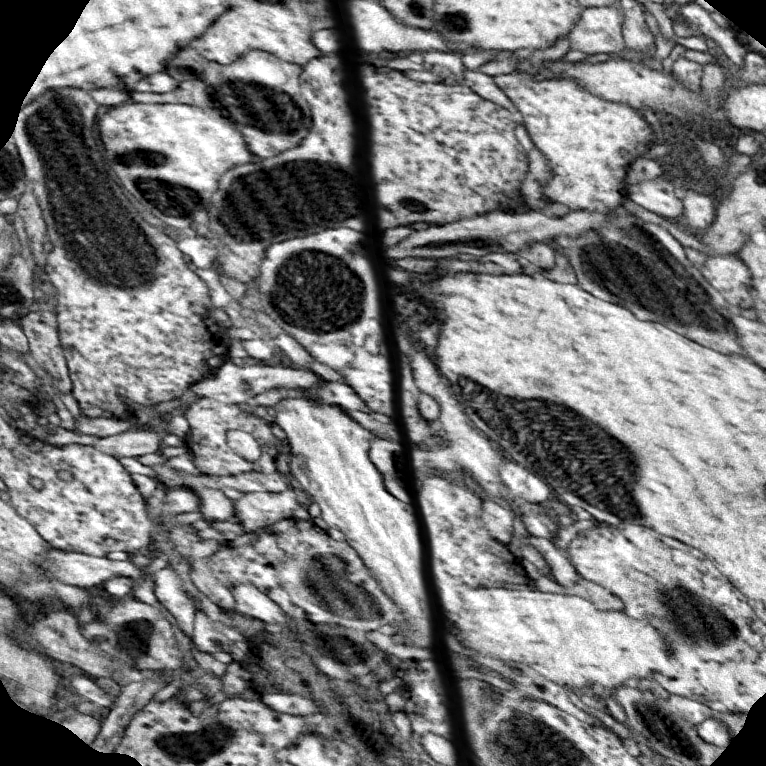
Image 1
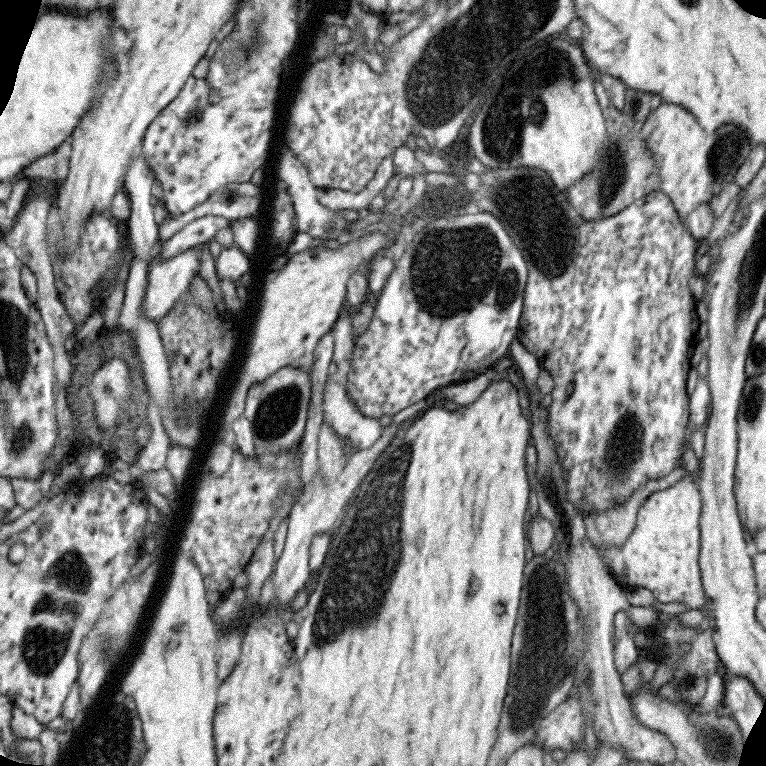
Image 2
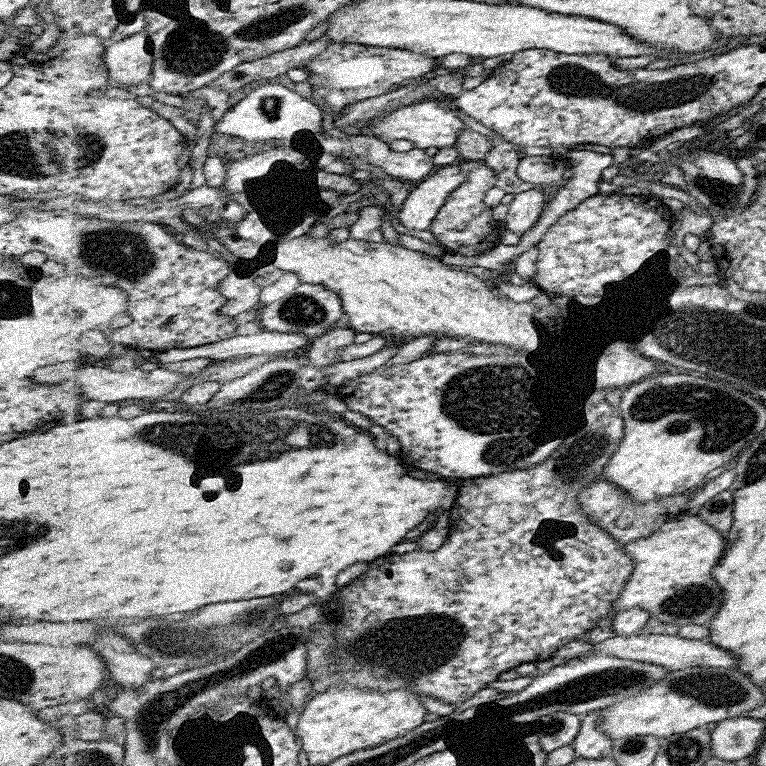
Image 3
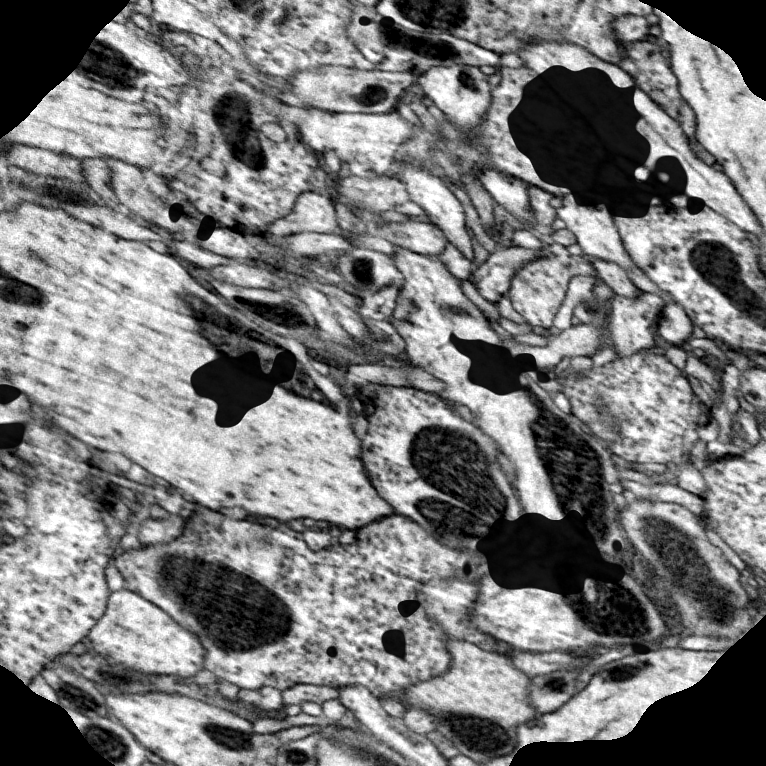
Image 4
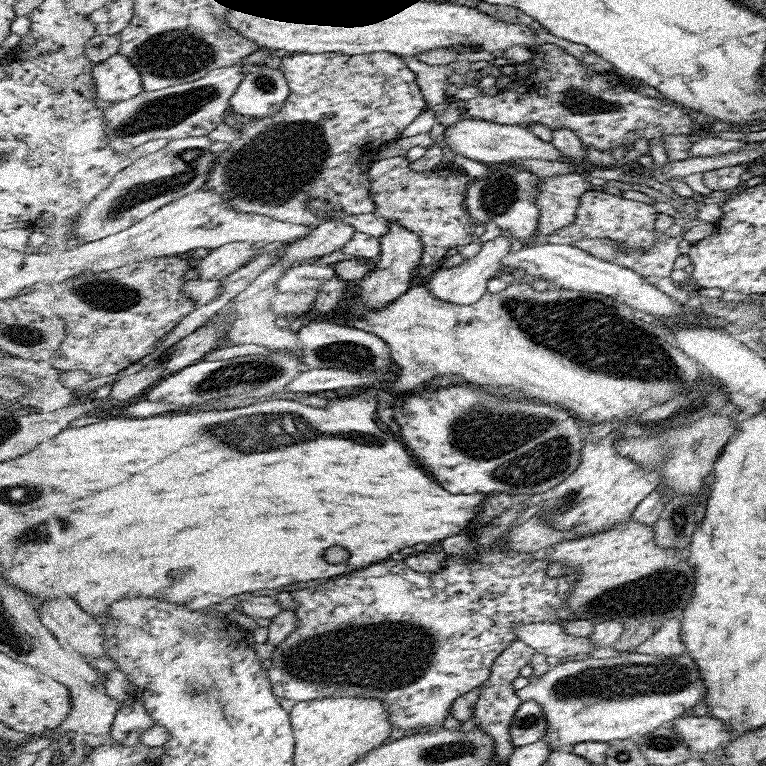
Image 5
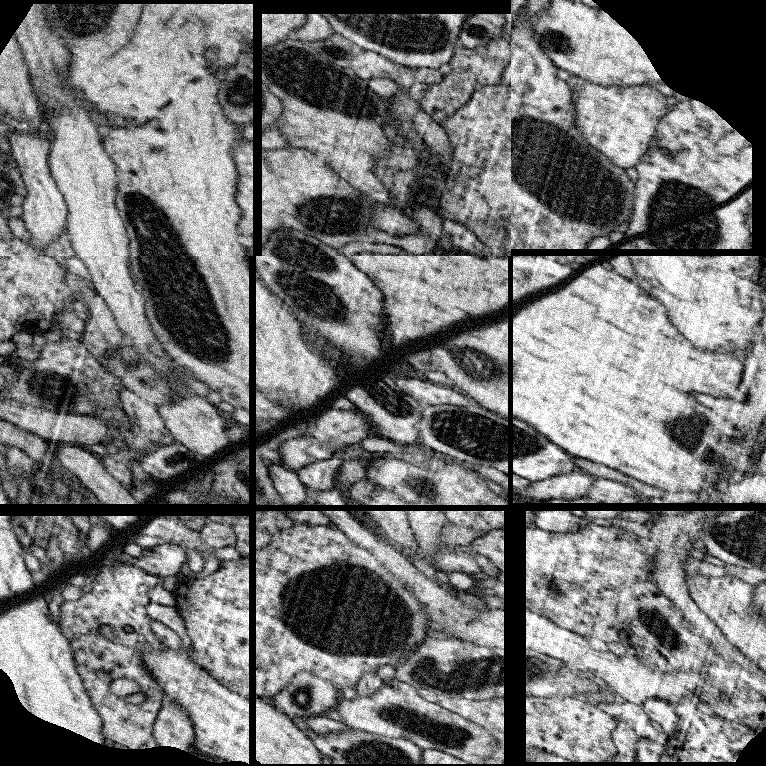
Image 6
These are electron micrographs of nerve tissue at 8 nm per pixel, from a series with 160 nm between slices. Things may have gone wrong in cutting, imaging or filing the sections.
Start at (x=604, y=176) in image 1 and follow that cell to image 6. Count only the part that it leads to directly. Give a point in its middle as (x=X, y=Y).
(x=619, y=122)

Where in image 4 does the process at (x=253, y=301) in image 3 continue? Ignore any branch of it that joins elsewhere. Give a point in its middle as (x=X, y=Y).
(x=313, y=213)

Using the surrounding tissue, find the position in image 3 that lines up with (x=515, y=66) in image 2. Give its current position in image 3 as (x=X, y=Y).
(x=732, y=385)

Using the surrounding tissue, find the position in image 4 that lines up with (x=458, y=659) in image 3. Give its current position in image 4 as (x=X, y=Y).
(x=275, y=648)

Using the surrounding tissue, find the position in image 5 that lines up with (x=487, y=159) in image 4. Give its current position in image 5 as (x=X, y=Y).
(x=330, y=143)

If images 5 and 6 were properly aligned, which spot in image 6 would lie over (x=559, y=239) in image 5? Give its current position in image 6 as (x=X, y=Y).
(x=161, y=412)

